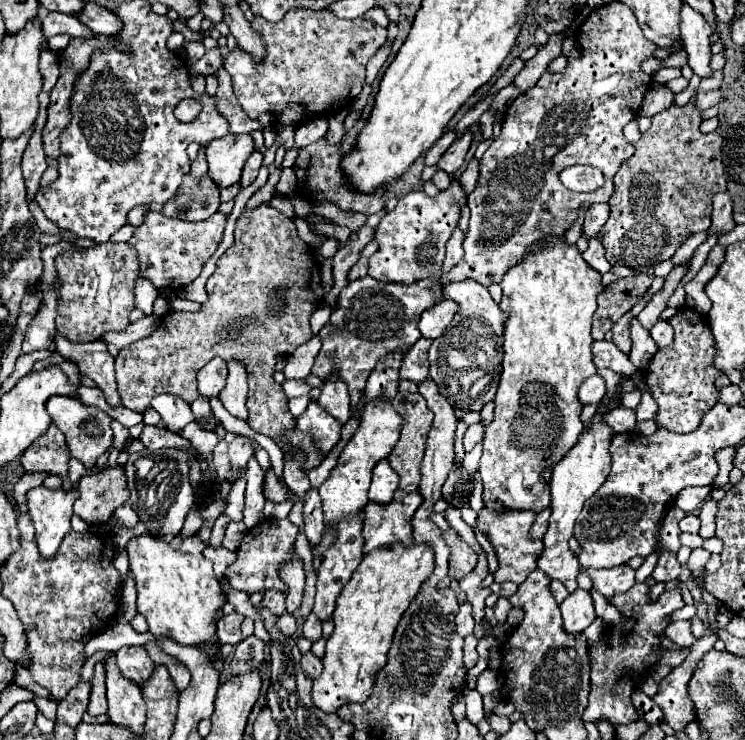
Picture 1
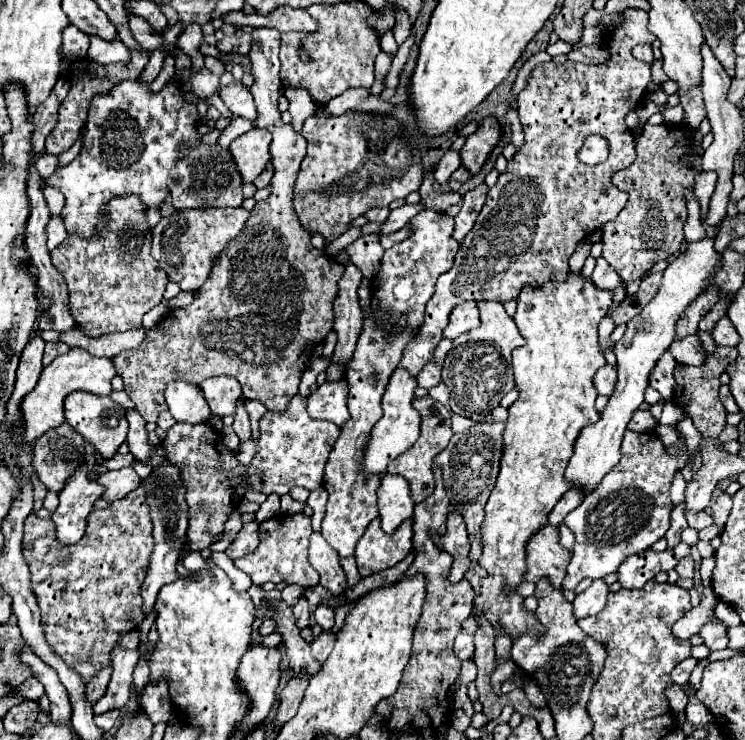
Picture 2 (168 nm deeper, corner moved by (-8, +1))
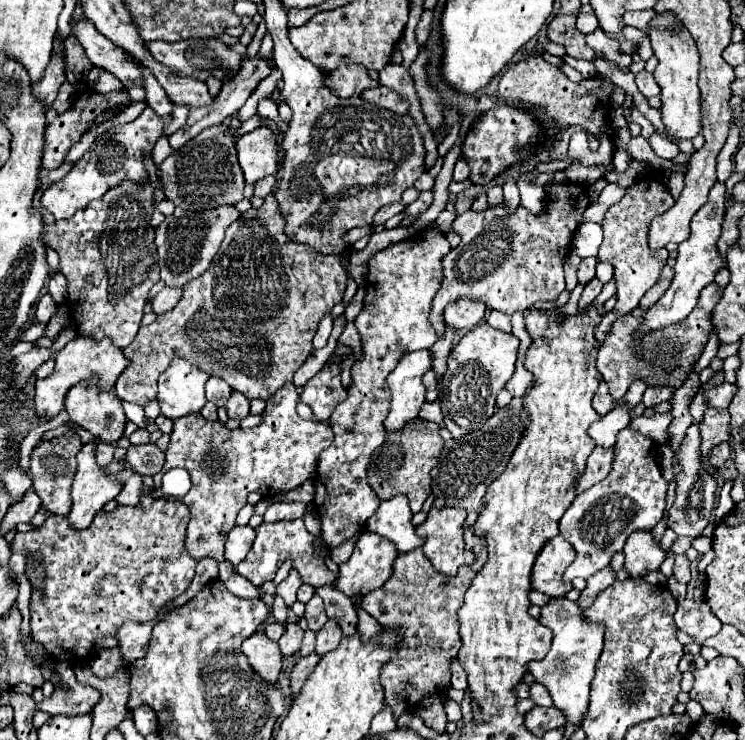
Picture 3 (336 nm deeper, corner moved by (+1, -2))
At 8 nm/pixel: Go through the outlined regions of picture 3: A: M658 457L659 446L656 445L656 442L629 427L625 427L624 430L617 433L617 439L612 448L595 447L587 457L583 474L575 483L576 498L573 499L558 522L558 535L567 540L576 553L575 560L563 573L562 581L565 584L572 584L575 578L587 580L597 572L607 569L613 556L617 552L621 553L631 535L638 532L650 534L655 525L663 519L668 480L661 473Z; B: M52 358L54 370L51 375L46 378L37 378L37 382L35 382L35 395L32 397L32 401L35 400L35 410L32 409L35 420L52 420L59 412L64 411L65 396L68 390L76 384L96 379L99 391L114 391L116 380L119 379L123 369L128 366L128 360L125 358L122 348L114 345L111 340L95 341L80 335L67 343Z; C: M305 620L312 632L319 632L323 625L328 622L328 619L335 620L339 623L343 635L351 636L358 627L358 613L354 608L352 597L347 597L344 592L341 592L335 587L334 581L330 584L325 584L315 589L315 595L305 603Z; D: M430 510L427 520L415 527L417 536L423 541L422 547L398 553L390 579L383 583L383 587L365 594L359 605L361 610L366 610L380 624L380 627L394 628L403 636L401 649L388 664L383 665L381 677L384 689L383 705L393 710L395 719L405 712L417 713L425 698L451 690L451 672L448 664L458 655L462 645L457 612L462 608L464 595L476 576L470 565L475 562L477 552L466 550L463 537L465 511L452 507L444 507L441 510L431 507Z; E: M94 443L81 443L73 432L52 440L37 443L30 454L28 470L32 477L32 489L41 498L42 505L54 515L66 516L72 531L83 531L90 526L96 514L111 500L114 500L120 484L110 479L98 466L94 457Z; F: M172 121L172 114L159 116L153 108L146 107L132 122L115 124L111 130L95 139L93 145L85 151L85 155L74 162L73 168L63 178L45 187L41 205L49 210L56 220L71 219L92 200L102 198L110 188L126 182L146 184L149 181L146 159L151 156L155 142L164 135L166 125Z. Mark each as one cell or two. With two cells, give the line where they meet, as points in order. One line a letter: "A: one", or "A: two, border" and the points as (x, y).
A: two, border (612, 448), (613, 455), (611, 457), (610, 469), (606, 475), (576, 495)
B: one
C: two, border (315, 595), (322, 600), (324, 613), (328, 618)
D: two, border (422, 547), (424, 555), (434, 569), (447, 576), (454, 575), (463, 565), (469, 565)
E: two, border (84, 444), (75, 457), (76, 468), (69, 490), (71, 504), (65, 513), (66, 515)
F: one

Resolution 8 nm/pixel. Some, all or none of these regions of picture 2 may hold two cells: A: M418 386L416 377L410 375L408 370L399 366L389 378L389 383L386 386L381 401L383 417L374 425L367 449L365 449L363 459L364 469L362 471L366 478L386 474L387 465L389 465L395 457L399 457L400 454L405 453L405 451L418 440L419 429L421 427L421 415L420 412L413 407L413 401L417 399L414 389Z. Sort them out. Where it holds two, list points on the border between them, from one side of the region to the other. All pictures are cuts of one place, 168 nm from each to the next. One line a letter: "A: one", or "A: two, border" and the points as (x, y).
A: one

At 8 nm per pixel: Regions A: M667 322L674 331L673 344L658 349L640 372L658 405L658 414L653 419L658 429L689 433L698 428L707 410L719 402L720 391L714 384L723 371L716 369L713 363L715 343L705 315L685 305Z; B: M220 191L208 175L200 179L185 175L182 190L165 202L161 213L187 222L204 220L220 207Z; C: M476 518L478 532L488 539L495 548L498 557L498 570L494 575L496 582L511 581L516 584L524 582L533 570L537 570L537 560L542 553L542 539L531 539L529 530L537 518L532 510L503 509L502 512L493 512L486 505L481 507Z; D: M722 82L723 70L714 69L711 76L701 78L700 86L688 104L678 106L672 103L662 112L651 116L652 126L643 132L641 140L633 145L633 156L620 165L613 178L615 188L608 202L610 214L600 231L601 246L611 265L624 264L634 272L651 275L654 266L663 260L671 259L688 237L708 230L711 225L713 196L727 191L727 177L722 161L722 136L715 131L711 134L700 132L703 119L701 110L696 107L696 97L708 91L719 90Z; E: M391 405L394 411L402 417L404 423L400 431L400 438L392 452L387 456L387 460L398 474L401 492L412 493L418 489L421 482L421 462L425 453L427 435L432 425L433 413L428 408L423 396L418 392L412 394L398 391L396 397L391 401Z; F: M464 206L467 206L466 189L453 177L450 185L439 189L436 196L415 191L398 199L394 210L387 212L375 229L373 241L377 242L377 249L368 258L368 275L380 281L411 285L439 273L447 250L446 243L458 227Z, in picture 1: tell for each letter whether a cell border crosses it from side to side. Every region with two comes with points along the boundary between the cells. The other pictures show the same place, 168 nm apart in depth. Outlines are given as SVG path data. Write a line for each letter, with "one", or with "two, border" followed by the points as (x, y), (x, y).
A: one
B: one
C: one
D: one
E: one
F: one

